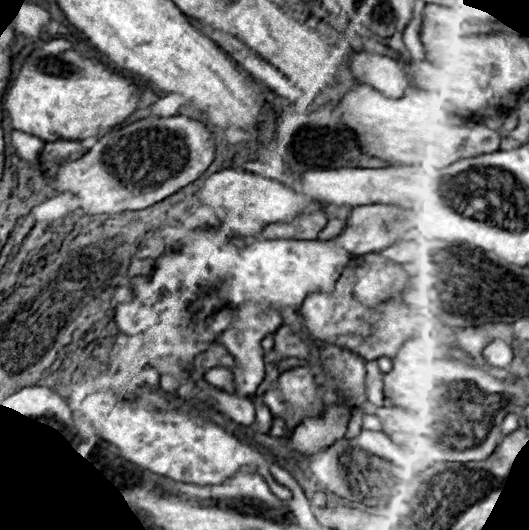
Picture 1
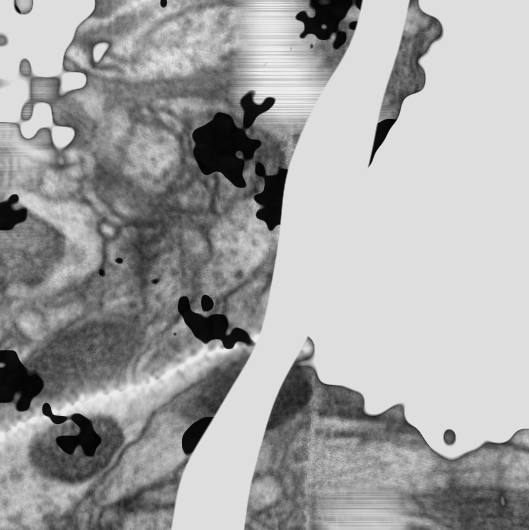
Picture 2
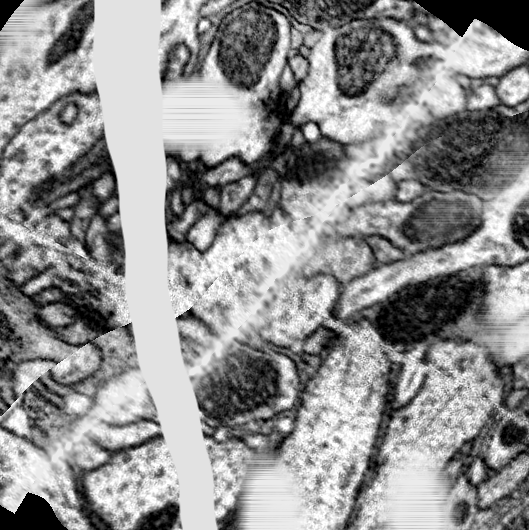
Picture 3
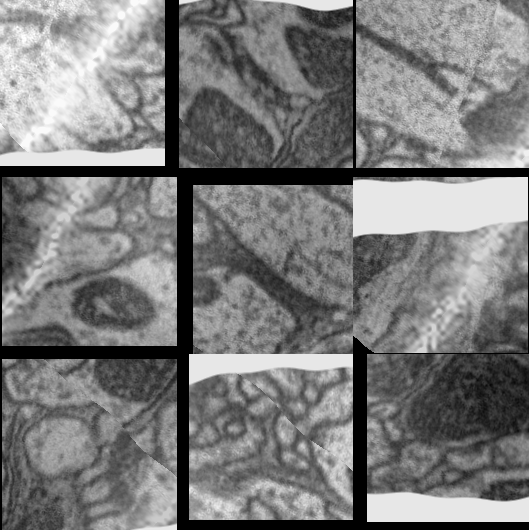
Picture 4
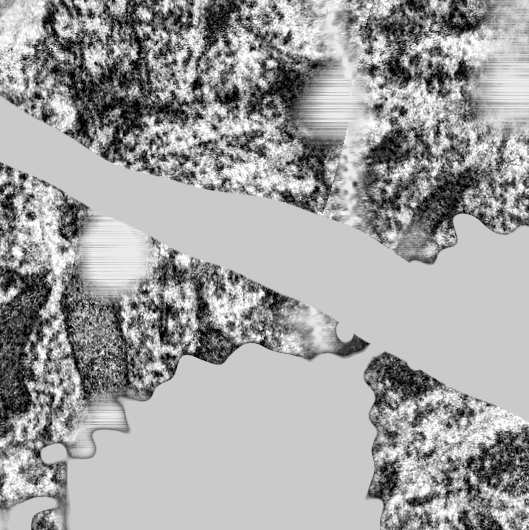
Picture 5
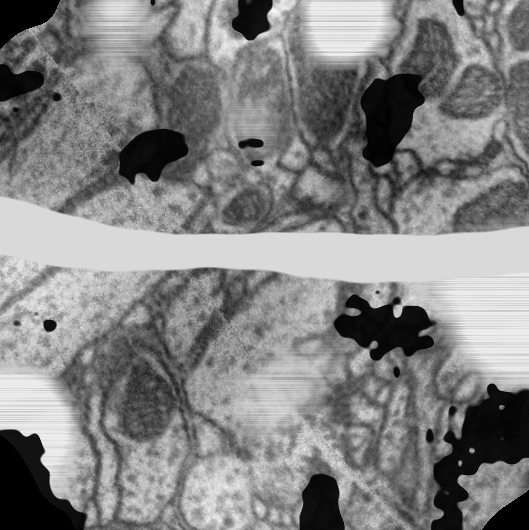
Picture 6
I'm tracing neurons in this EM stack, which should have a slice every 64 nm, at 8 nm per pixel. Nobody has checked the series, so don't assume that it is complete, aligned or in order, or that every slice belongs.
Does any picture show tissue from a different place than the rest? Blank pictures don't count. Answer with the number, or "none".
5

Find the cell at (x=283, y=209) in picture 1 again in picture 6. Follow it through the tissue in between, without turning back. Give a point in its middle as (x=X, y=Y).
(x=196, y=303)

